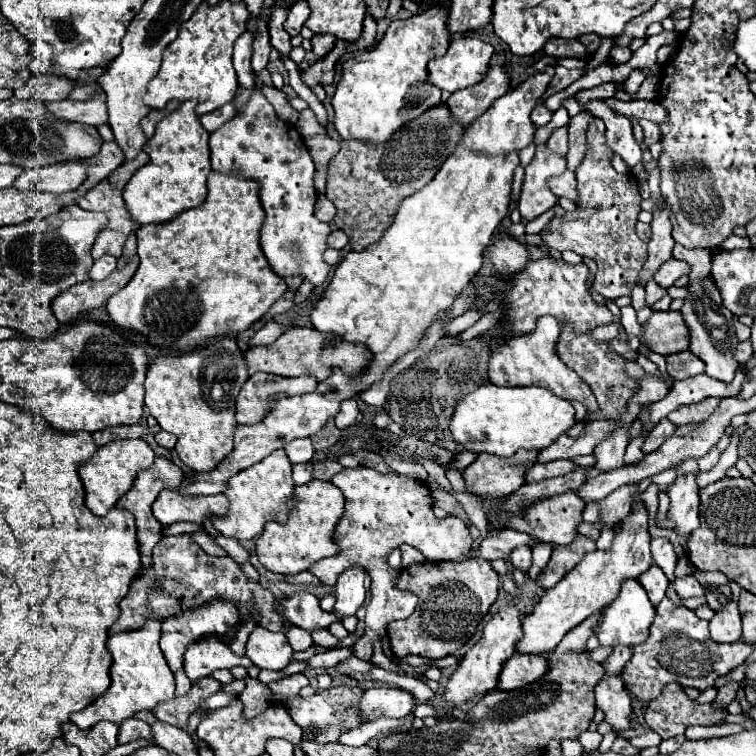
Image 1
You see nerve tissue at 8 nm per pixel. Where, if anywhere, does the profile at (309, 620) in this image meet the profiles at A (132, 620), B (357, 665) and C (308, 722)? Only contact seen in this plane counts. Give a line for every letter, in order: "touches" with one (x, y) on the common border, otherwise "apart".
A: touches (283, 613)
B: apart
C: apart

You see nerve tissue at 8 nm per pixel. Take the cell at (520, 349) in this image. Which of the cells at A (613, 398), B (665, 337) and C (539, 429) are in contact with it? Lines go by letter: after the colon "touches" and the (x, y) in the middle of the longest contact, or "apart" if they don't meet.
A: touches (576, 372)
B: apart
C: touches (529, 386)

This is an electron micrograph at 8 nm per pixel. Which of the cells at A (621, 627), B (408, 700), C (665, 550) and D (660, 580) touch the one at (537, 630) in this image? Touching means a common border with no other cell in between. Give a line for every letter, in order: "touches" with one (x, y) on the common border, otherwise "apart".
A: touches (619, 591)
B: apart
C: touches (650, 551)
D: touches (645, 570)

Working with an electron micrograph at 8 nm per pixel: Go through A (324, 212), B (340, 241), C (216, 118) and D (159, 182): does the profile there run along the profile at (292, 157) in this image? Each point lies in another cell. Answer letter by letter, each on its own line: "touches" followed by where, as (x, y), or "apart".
A: touches (314, 213)
B: touches (327, 238)
C: touches (224, 123)
D: touches (209, 152)

